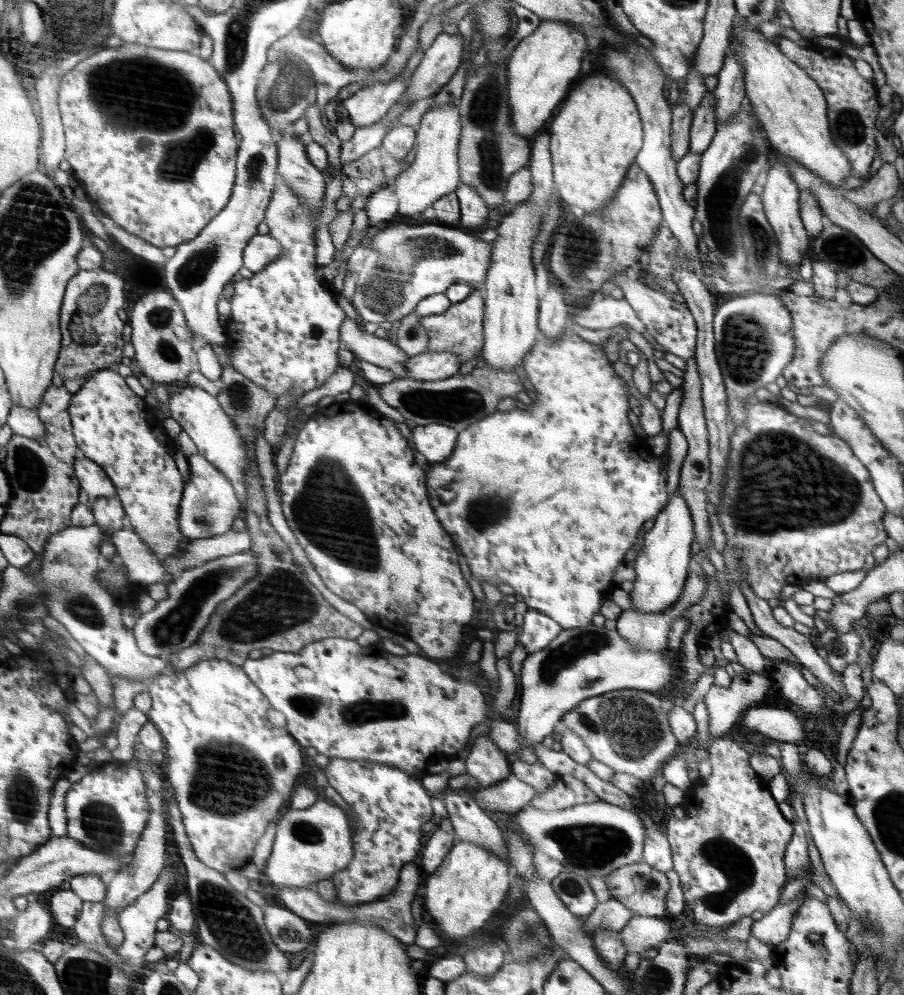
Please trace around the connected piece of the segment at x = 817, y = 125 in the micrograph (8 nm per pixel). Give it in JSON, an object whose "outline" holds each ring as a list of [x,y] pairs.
{"outline":[[[741,16],[735,17],[735,29],[732,35],[737,38],[740,55],[743,56],[743,66],[746,66],[746,89],[748,100],[751,102],[759,122],[763,123],[767,130],[768,138],[771,138],[772,146],[775,146],[782,155],[794,159],[808,170],[815,172],[826,182],[832,183],[837,189],[842,190],[842,183],[850,176],[850,163],[838,146],[832,142],[831,130],[828,120],[828,105],[822,89],[802,70],[796,63],[787,58],[779,46],[774,45],[758,29],[753,29],[747,19]]]}

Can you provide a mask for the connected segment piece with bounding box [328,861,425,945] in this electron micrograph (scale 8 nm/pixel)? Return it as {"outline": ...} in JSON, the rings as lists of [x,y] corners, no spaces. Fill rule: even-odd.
{"outline":[[[417,861],[412,862],[404,867],[399,882],[399,888],[391,896],[381,898],[379,901],[372,902],[364,906],[340,906],[340,904],[328,904],[328,920],[330,924],[338,924],[338,922],[362,922],[363,924],[380,926],[384,931],[391,932],[392,936],[408,945],[414,944],[417,932],[414,929],[414,918],[412,917],[411,904],[414,901],[415,894],[419,888],[420,880],[425,873],[421,870]]]}

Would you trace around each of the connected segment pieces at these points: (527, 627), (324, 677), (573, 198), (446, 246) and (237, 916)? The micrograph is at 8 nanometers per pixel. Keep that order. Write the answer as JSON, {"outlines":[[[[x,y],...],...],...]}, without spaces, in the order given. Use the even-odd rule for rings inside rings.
{"outlines":[[[[528,607],[524,615],[522,631],[518,629],[518,643],[526,647],[528,654],[536,653],[546,649],[563,632],[563,629],[550,615]]],[[[325,638],[313,642],[294,654],[274,652],[259,659],[249,658],[244,670],[252,674],[263,694],[271,699],[272,708],[286,717],[285,729],[305,747],[312,746],[320,754],[348,760],[368,760],[378,764],[399,767],[408,773],[423,772],[432,757],[438,754],[456,755],[468,742],[470,731],[478,724],[496,715],[485,705],[484,694],[475,683],[455,679],[446,673],[441,663],[420,655],[392,656],[383,652],[382,644],[358,645],[352,639]],[[294,668],[308,668],[314,678],[302,679],[294,675]]],[[[599,67],[588,77],[580,78],[572,92],[565,98],[564,106],[558,111],[548,127],[550,133],[550,156],[553,164],[553,182],[559,196],[569,206],[578,206],[585,213],[595,215],[606,210],[606,206],[615,200],[617,193],[626,180],[630,160],[637,158],[642,146],[642,124],[636,112],[635,99],[627,87],[609,77]]],[[[420,222],[418,226],[390,224],[379,231],[371,240],[365,259],[357,267],[356,289],[350,301],[361,324],[366,322],[394,322],[414,312],[416,306],[431,294],[446,293],[447,288],[458,281],[466,281],[476,290],[483,289],[483,281],[491,265],[492,242],[485,242],[454,226],[440,222]]],[[[170,796],[167,810],[169,810],[168,822],[175,831],[176,841],[174,843],[179,847],[181,858],[188,872],[187,888],[188,894],[194,901],[198,926],[195,935],[198,941],[215,947],[223,955],[232,959],[232,962],[245,969],[285,975],[288,972],[288,960],[272,939],[265,922],[262,922],[262,910],[242,893],[232,889],[226,873],[207,866],[207,863],[196,854],[195,846],[187,833],[179,800]]]]}

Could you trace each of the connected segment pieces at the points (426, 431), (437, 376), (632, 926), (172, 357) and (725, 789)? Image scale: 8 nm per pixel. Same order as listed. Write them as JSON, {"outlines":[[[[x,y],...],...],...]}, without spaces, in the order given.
{"outlines":[[[[444,424],[416,426],[411,432],[416,451],[432,463],[446,462],[455,452],[459,433]]],[[[424,352],[408,360],[407,377],[416,380],[439,381],[459,372],[459,355],[453,352]]],[[[635,915],[620,931],[627,952],[646,952],[671,939],[672,929],[665,918]]],[[[156,288],[156,292],[143,295],[129,315],[129,322],[133,327],[135,358],[141,365],[142,373],[153,379],[155,385],[186,381],[192,371],[198,369],[196,353],[192,346],[195,333],[182,304],[173,292]]],[[[732,739],[712,741],[708,756],[712,773],[706,779],[700,777],[684,790],[684,819],[673,816],[666,824],[673,870],[680,878],[686,905],[696,922],[708,926],[724,926],[758,910],[763,914],[771,911],[786,884],[786,850],[792,826],[786,818],[774,814],[774,798],[768,794],[764,778],[750,768],[749,756],[749,752]]]]}

